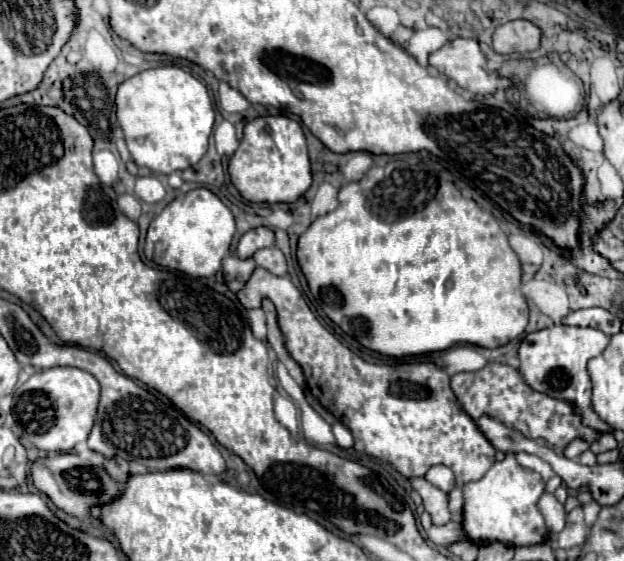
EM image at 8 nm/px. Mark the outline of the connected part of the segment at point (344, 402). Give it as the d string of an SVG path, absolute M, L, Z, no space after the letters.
M256 267L248 283L244 283L244 287L236 295L246 309L254 309L254 301L262 297L268 297L274 303L286 349L302 367L310 393L320 401L322 407L326 407L336 419L340 419L352 431L356 451L392 465L404 477L424 477L432 465L442 463L454 471L458 487L462 487L468 481L482 479L484 473L492 467L496 449L460 407L456 395L450 389L450 375L446 371L442 371L434 363L398 363L398 367L366 363L362 357L344 347L330 331L326 331L318 323L318 319L312 315L302 293L294 287L290 277L278 277L262 267Z

